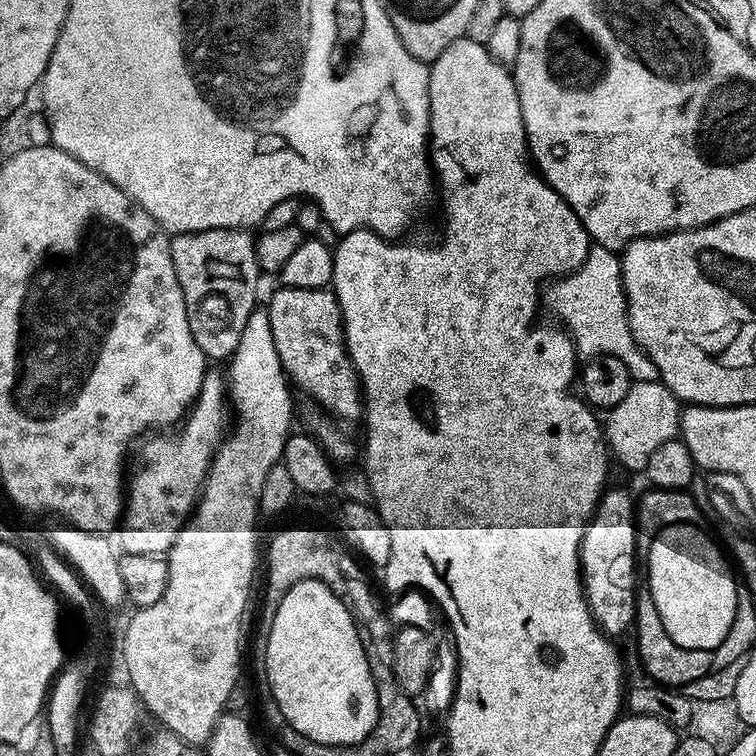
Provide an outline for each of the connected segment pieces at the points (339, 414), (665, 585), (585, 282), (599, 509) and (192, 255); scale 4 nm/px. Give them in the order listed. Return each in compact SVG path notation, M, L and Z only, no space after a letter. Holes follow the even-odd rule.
M277 287L277 292L268 300L266 311L270 318L270 334L274 334L274 350L278 350L284 375L297 389L301 388L312 399L313 405L319 406L329 416L341 421L359 421L364 410L360 379L348 357L348 348L344 344L344 323L338 298L331 287L318 290L298 290L297 288Z
M692 522L672 524L654 538L646 553L648 592L652 595L650 603L661 614L667 634L678 646L713 652L726 638L726 632L734 620L738 580L734 572L732 577L715 542L694 525ZM688 612L700 613L691 616Z
M599 246L589 247L588 256L579 270L553 279L547 285L546 308L547 304L549 310L561 320L557 321L571 336L581 357L617 356L626 362L626 370L630 370L633 381L660 380L654 362L650 362L630 330L628 301L624 298L620 256L617 253Z
M609 487L596 503L592 519L584 527L584 537L580 543L580 579L584 581L584 599L588 601L588 609L592 611L592 619L596 627L609 637L616 638L619 632L633 627L636 619L636 506L634 496L624 488Z
M215 228L214 230L202 230L201 232L177 232L171 237L171 242L170 258L174 262L174 270L178 274L178 286L182 286L182 298L186 298L186 314L190 318L190 334L194 334L194 342L198 342L198 350L202 350L202 354L209 361L227 361L232 357L234 350L238 346L238 338L242 338L242 326L246 326L250 314L257 311L258 308L258 304L256 304L256 287L260 284L262 273L256 257L256 236L251 231L243 228Z

